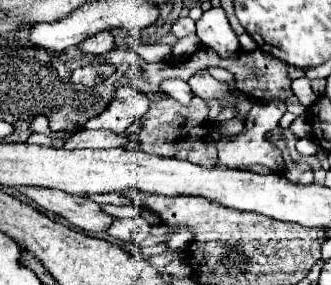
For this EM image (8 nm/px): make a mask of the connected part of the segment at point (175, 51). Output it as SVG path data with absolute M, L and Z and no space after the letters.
M190 35L190 37L180 39L180 41L172 47L172 55L176 55L176 57L186 57L186 55L190 55L192 51L196 51L196 47L200 47L200 41L196 39L196 35Z

